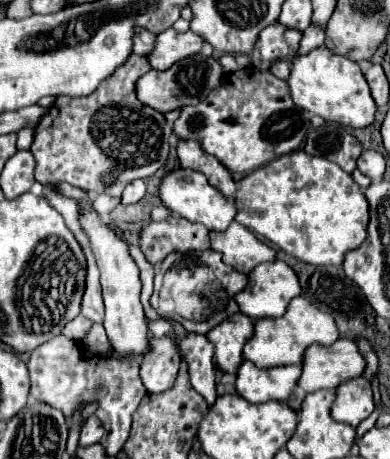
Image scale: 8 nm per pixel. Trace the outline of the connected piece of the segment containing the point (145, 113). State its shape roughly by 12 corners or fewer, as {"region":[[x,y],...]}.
{"region":[[130,55],[36,127],[38,183],[120,197],[168,159]]}

